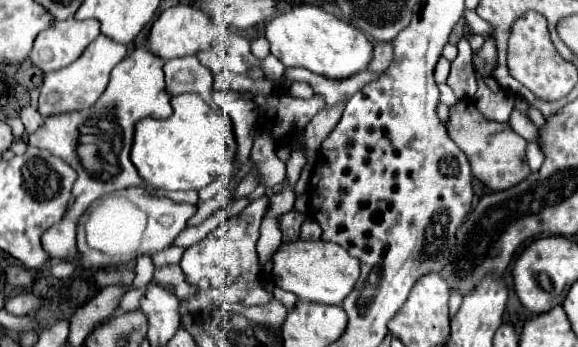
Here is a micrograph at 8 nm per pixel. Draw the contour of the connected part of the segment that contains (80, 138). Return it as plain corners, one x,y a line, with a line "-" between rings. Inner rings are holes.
137,48
133,54
123,58
119,66
115,66
111,72
111,82
97,98
95,106
87,110
75,110
75,114
47,116
45,124
35,134
29,134
29,146
49,150
77,172
77,180
71,190
71,204
63,222
51,226
41,238
43,248
51,254
51,258
65,258
75,254
75,226
79,216
93,200
113,190
145,184
129,160
129,150
133,142
133,126
137,120
145,116
167,118
171,114
171,96
165,92
163,64
163,58
149,54
145,48

